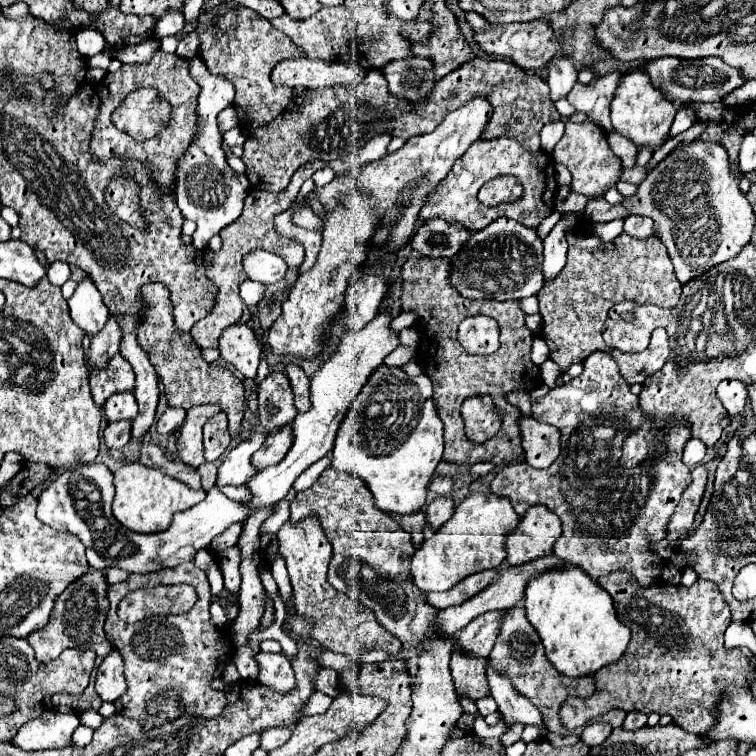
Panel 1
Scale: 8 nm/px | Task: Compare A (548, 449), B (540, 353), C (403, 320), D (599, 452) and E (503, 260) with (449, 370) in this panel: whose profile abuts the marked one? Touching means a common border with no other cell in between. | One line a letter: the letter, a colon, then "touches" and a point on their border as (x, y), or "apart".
A: touches (519, 434)
B: touches (530, 353)
C: touches (415, 313)
D: touches (508, 463)
E: touches (453, 284)

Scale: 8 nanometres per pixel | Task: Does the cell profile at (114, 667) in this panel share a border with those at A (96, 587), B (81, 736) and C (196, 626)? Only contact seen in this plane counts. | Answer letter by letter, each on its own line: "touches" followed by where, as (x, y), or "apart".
A: touches (106, 655)
B: apart
C: touches (124, 674)

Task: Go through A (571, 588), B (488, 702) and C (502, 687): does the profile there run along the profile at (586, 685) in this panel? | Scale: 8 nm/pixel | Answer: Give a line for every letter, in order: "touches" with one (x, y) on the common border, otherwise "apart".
A: touches (544, 649)
B: apart
C: touches (520, 693)

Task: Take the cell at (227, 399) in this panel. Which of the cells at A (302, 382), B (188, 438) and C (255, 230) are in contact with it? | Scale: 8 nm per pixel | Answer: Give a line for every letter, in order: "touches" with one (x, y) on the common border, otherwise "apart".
A: apart
B: touches (206, 403)
C: touches (194, 341)

